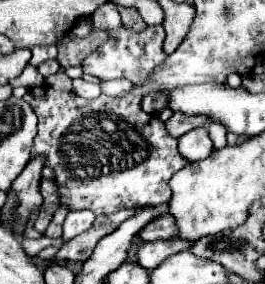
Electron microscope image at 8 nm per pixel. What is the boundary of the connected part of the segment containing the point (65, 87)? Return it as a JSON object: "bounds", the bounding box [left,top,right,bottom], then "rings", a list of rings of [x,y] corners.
{"bounds":[46,73,72,91],"rings":[[[56,73],[46,77],[46,85],[52,89],[60,89],[60,91],[72,91],[72,81],[66,73]]]}

